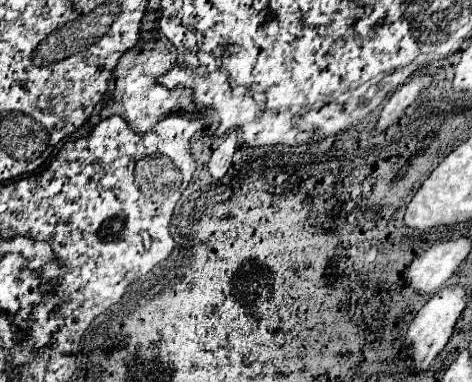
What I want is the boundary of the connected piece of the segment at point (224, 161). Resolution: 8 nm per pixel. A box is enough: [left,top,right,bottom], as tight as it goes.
[210,136,236,178]

